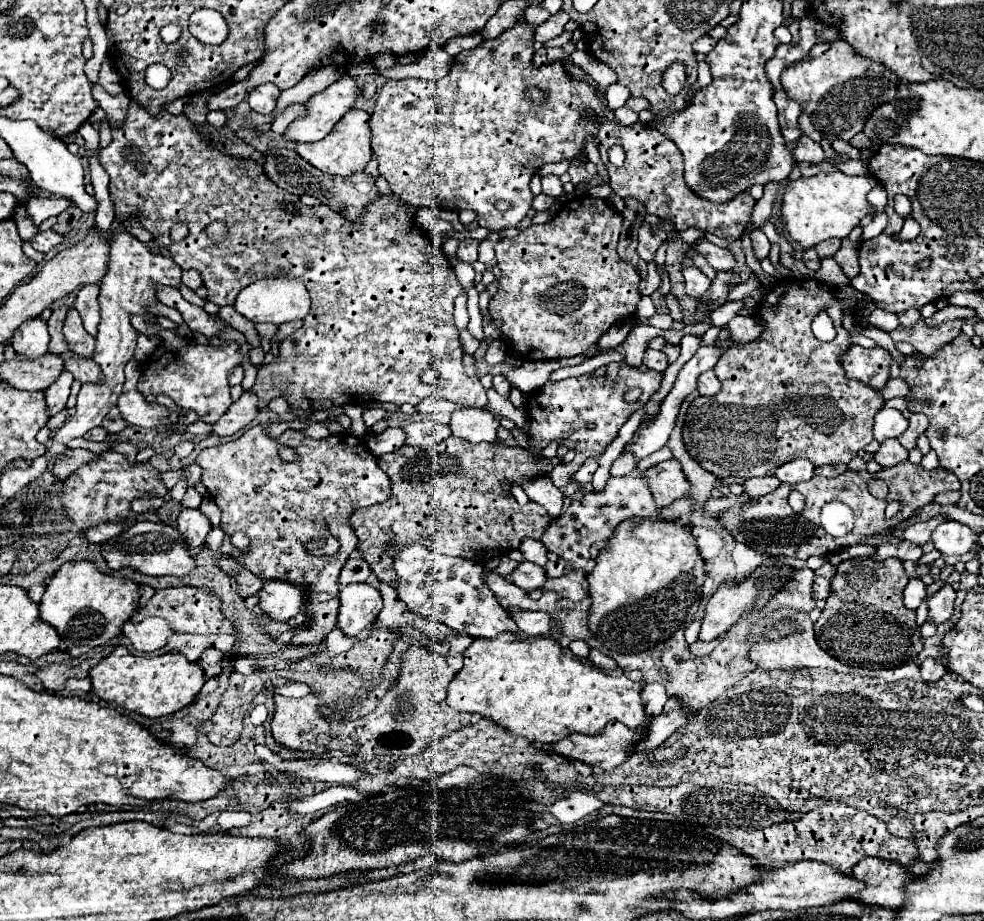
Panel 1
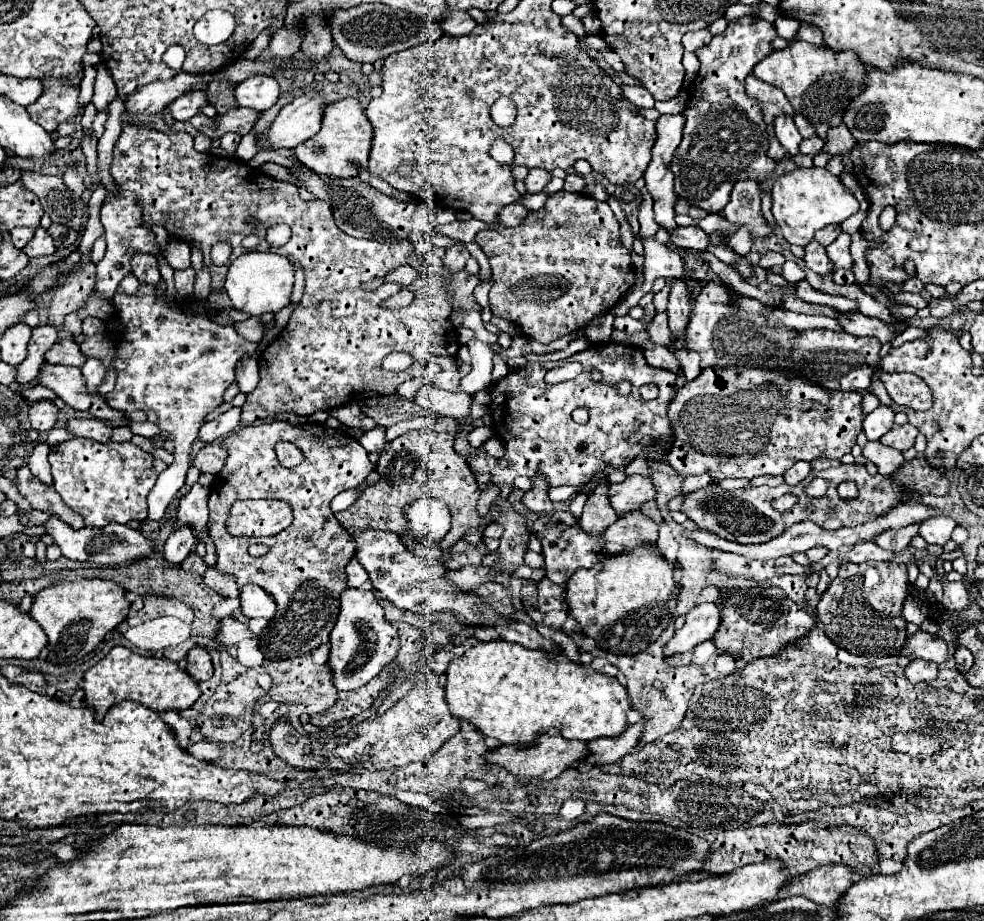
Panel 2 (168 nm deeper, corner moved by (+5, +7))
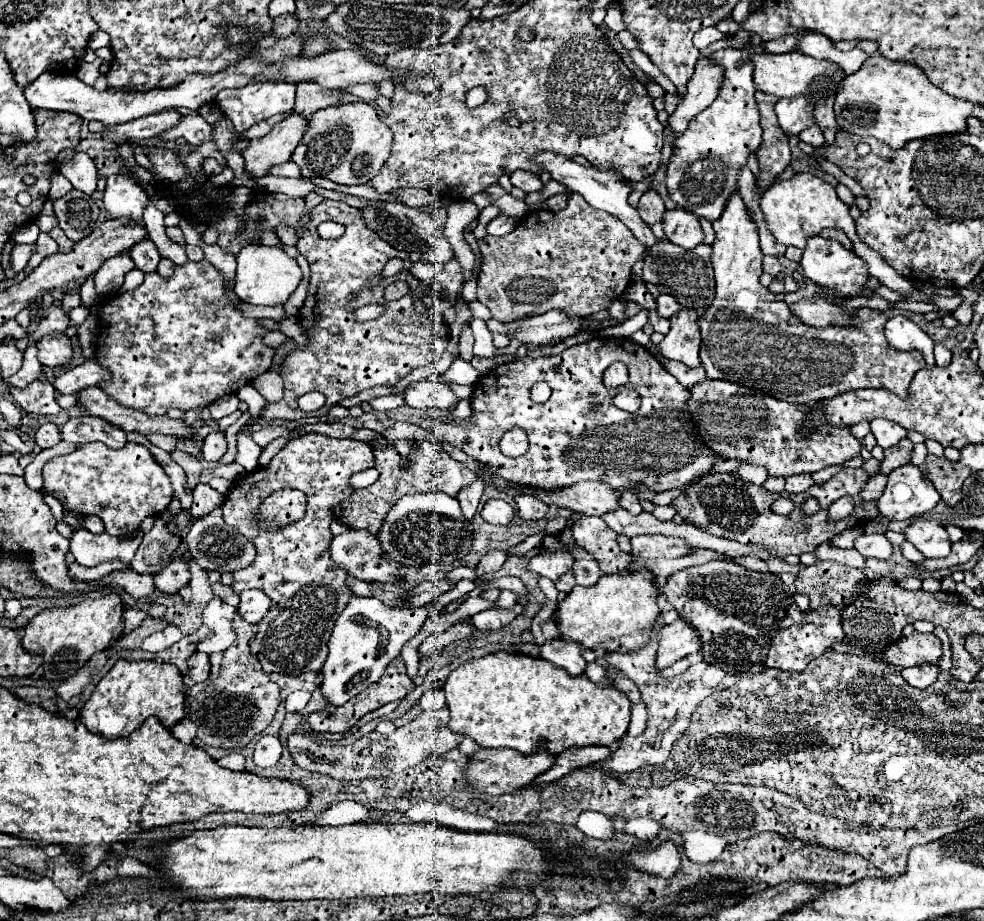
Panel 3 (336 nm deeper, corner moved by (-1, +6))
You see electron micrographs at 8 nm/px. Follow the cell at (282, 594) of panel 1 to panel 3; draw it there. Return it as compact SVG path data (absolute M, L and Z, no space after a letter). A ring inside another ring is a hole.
M244 590L240 594L238 612L248 624L258 624L270 606L272 606L272 600L268 600L268 594L260 590Z

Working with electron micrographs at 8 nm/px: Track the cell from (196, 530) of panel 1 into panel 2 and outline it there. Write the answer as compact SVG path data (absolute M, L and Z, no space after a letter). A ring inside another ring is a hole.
M180 527L176 529L170 539L164 543L164 561L174 567L174 565L180 565L194 549L196 545L196 539L194 539L194 533L190 531L190 527Z

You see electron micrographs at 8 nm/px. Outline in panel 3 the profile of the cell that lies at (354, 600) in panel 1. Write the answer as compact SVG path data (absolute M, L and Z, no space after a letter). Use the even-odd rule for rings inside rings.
M352 596L344 612L338 616L330 642L328 658L322 666L322 692L332 706L346 704L364 688L380 680L386 666L400 656L402 646L412 640L426 620L426 608L390 608L378 598Z

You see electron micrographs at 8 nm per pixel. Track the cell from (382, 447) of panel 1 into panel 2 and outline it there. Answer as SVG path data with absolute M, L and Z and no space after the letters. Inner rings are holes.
M372 429L372 431L364 431L364 435L358 439L368 451L376 451L380 453L382 447L384 447L384 429Z

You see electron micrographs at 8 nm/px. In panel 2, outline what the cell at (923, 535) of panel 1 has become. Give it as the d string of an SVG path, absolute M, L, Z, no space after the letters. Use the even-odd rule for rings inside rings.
M912 523L908 527L902 527L902 529L888 529L880 535L876 535L872 541L882 547L882 549L888 549L888 551L902 551L904 547L908 547L910 539L918 533L918 523Z

